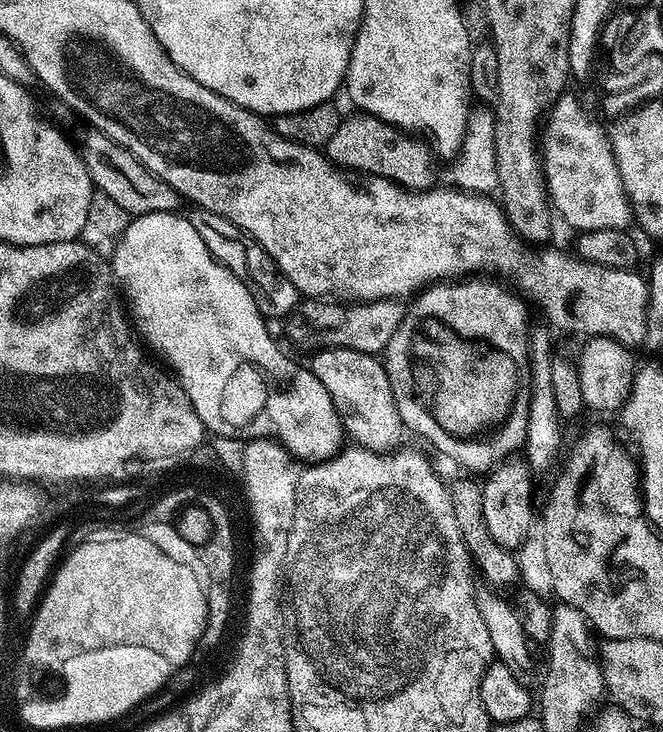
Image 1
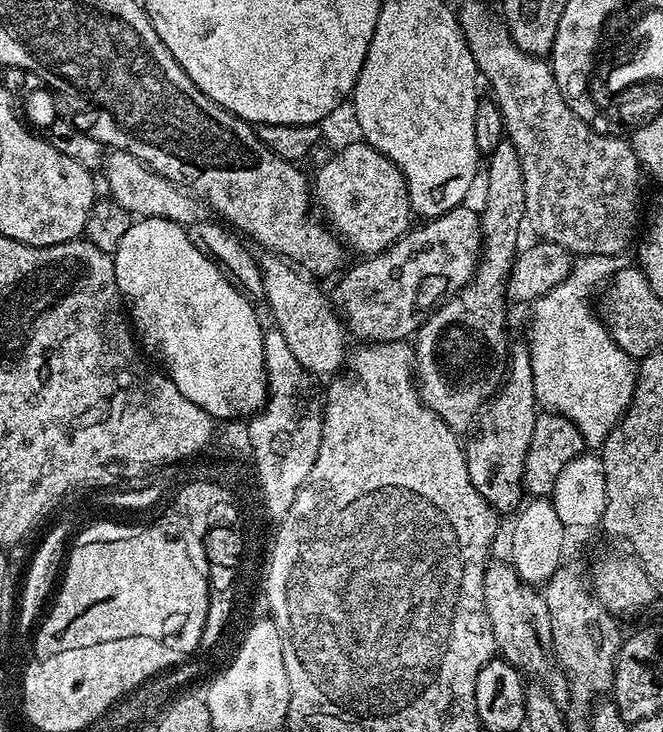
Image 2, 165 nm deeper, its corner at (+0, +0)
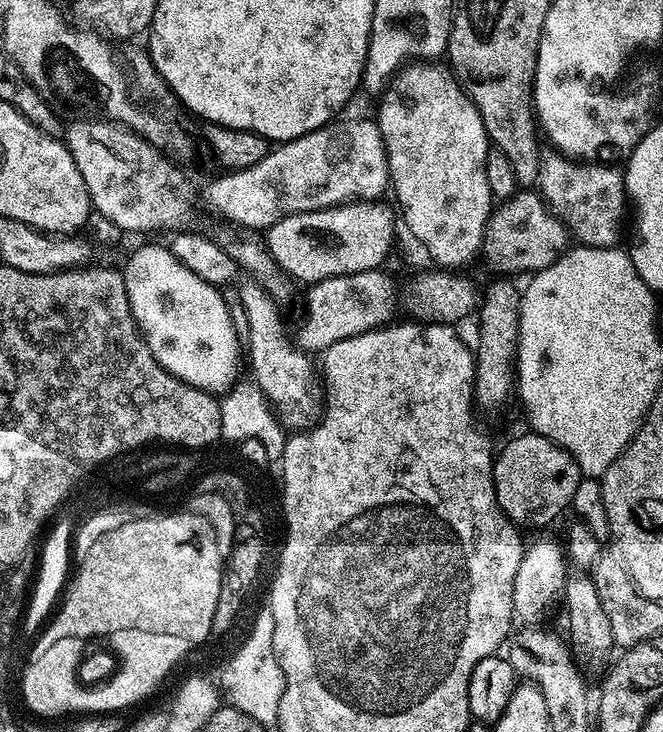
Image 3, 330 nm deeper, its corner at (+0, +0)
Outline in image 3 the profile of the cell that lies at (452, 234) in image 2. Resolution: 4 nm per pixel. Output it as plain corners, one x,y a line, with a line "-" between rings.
520,190
509,200
497,203
484,228
482,257
496,274
535,274
550,266
569,247
567,229
549,211
535,191

